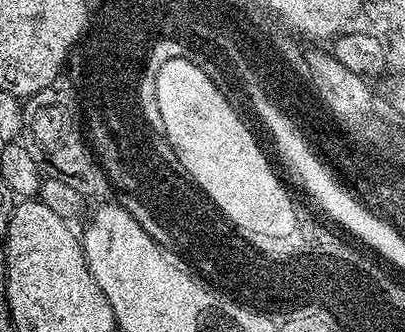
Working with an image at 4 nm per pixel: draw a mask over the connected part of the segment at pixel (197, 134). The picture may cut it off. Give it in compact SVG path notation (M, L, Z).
M167 61L167 65L159 69L159 110L173 155L179 157L186 173L197 175L201 187L204 187L203 194L213 195L213 199L217 199L217 203L221 203L221 207L225 207L225 211L229 211L229 215L233 215L241 227L285 235L285 231L293 227L293 211L289 211L289 199L285 199L290 188L281 184L280 177L273 172L268 157L261 152L259 139L250 136L246 120L239 111L228 103L221 91L213 91L213 83L209 83L209 79L200 73L190 62L182 61Z

